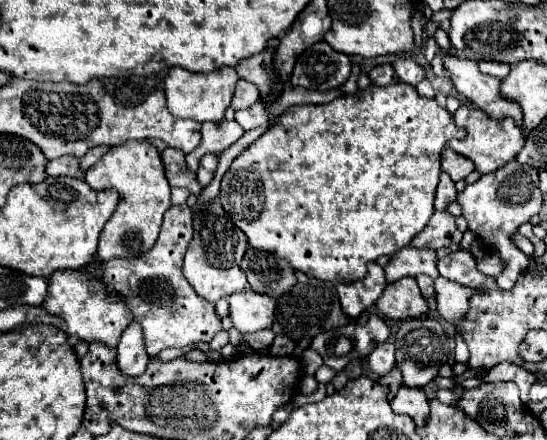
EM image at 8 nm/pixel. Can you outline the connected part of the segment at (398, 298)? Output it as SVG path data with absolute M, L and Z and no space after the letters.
M402 278L388 284L382 296L376 300L376 308L390 320L418 318L430 310L414 278Z

